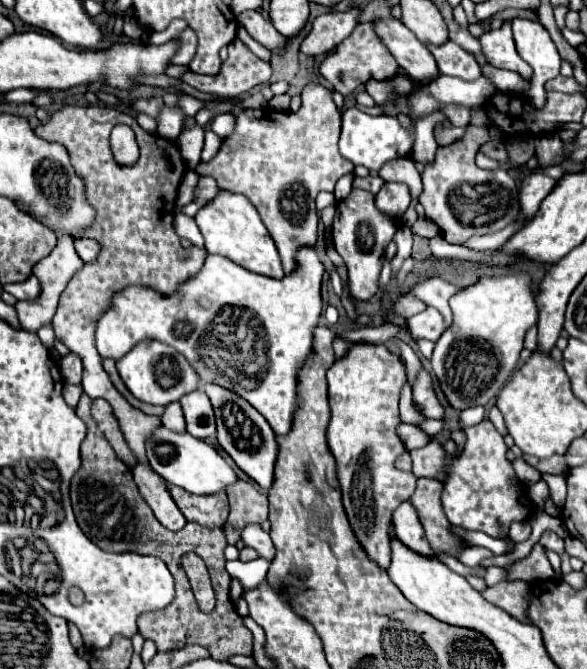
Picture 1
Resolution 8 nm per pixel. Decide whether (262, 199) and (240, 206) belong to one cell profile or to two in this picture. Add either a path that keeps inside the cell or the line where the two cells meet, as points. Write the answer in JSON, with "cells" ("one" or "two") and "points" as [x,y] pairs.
{"cells":"two","points":[[219,189],[243,194],[258,209],[264,226],[266,226],[270,236],[274,239],[285,275]]}

